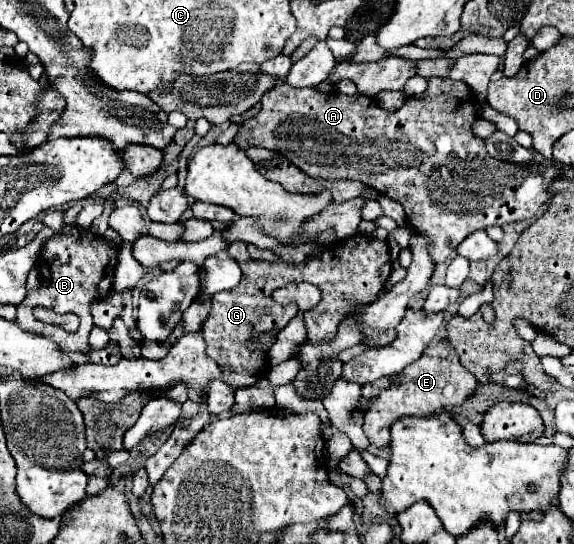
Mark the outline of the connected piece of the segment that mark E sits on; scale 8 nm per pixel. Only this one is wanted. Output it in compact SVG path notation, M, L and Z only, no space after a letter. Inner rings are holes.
M440 338L436 348L426 348L424 354L410 366L406 366L398 378L384 376L376 380L376 384L362 386L362 394L370 394L370 402L364 414L364 434L376 446L388 446L390 440L390 422L400 416L428 416L436 414L444 406L462 404L466 396L476 390L478 382L474 374L470 374L458 360L458 354L450 340Z

